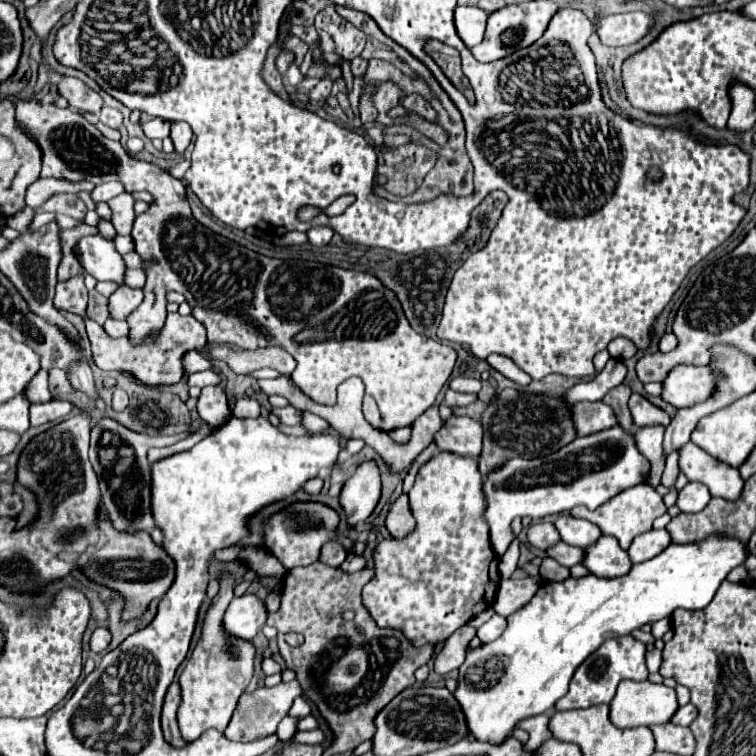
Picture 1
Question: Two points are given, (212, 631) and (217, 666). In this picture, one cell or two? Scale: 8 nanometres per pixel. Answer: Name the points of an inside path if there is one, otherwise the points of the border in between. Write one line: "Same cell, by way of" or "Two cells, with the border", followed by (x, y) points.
Same cell, by way of (217, 649)

